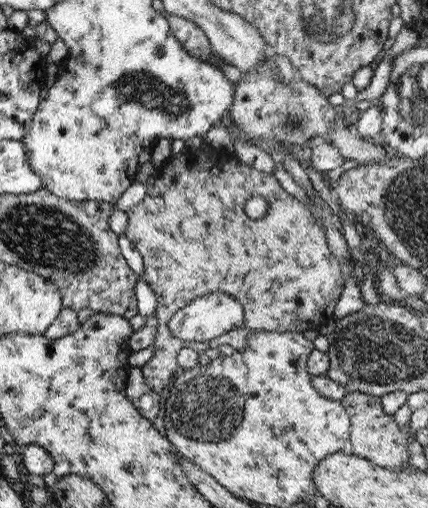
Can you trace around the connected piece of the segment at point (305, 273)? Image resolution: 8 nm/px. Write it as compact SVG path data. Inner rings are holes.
M202 143L196 151L193 148L176 147L173 155L160 165L160 168L152 172L144 184L146 186L146 195L144 195L142 201L137 205L128 208L125 212L127 224L124 235L132 242L132 245L136 247L140 253L144 267L143 281L148 288L154 292L157 301L155 309L156 322L154 323L157 329L154 342L151 346L153 354L144 365L139 367L141 369L142 377L144 378L144 383L148 385L152 391L159 394L162 389L167 387L170 377L172 377L174 371L176 371L177 353L181 348L181 340L172 337L172 334L170 333L164 333L164 331L169 331L167 326L168 320L173 313L182 309L182 307L187 303L190 303L199 295L206 295L207 293L214 293L215 291L218 293L225 293L236 299L243 309L243 324L240 327L235 327L231 333L223 334L212 339L209 342L209 347L212 349L216 348L217 345L230 345L235 351L240 351L241 349L244 349L246 335L252 334L252 332L303 333L307 330L324 331L328 322L335 321L333 309L343 288L342 273L340 272L340 265L338 264L339 261L327 248L324 233L316 222L314 222L314 218L312 218L310 212L303 207L302 203L299 203L294 197L291 197L282 190L281 185L278 183L278 180L274 178L272 173L256 173L256 171L254 171L254 175L252 175L252 173L248 175L248 165L241 164L234 153L229 154L225 151L220 151L219 149L212 150L208 144L205 145ZM251 195L261 195L268 206L260 220L251 220L244 212L245 202Z

